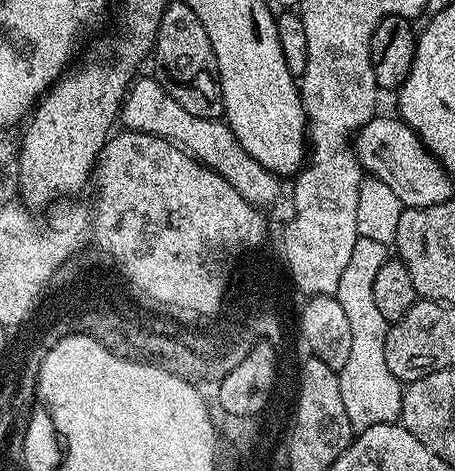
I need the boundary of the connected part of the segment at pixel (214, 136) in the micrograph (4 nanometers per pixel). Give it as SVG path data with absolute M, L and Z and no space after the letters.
M139 79L129 86L128 93L124 96L124 106L118 116L119 122L129 131L160 132L181 139L180 146L188 154L194 155L199 163L205 163L211 171L226 177L226 181L230 181L230 185L234 185L234 189L238 189L238 193L242 193L242 197L246 197L255 207L268 209L280 195L281 176L258 165L258 161L254 161L254 157L250 157L250 153L242 149L238 137L234 137L224 119L194 117L194 113L186 113L186 109L182 109L182 105L178 105L178 101L174 101L174 97L166 93L166 89L162 89L157 79Z

